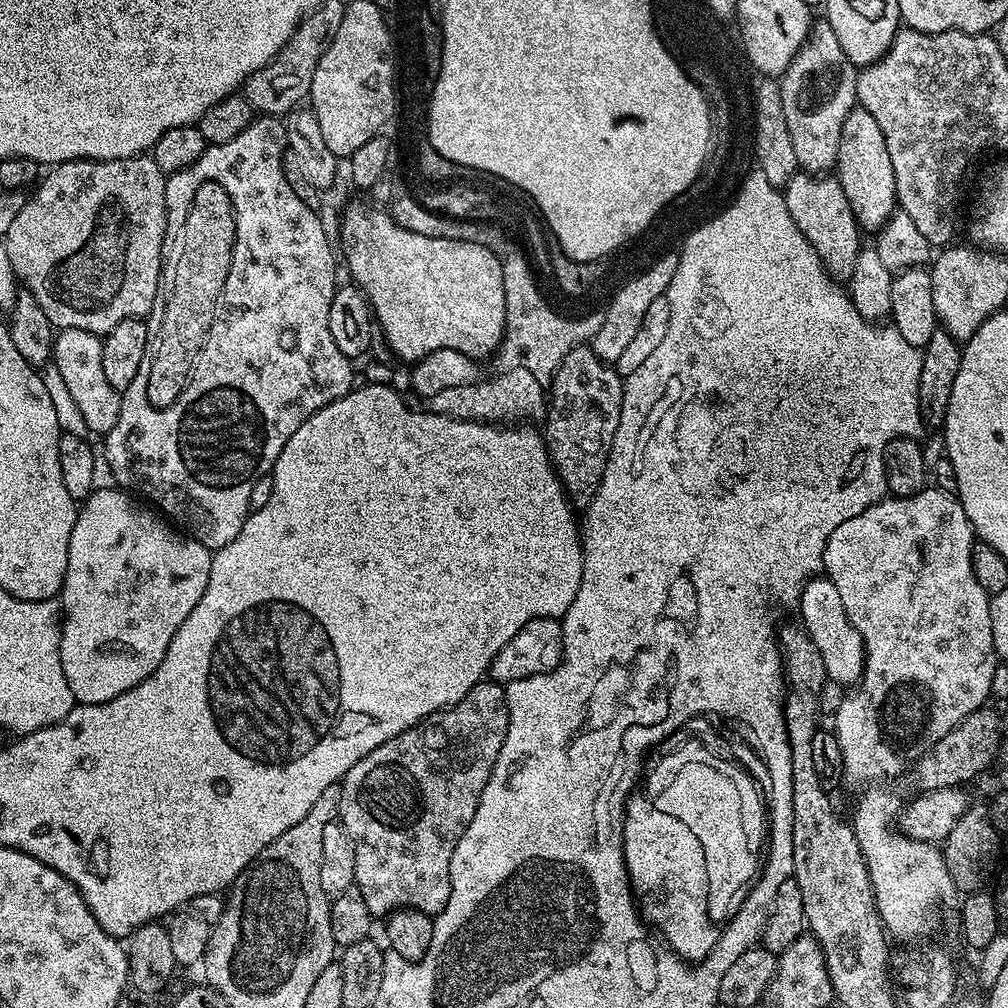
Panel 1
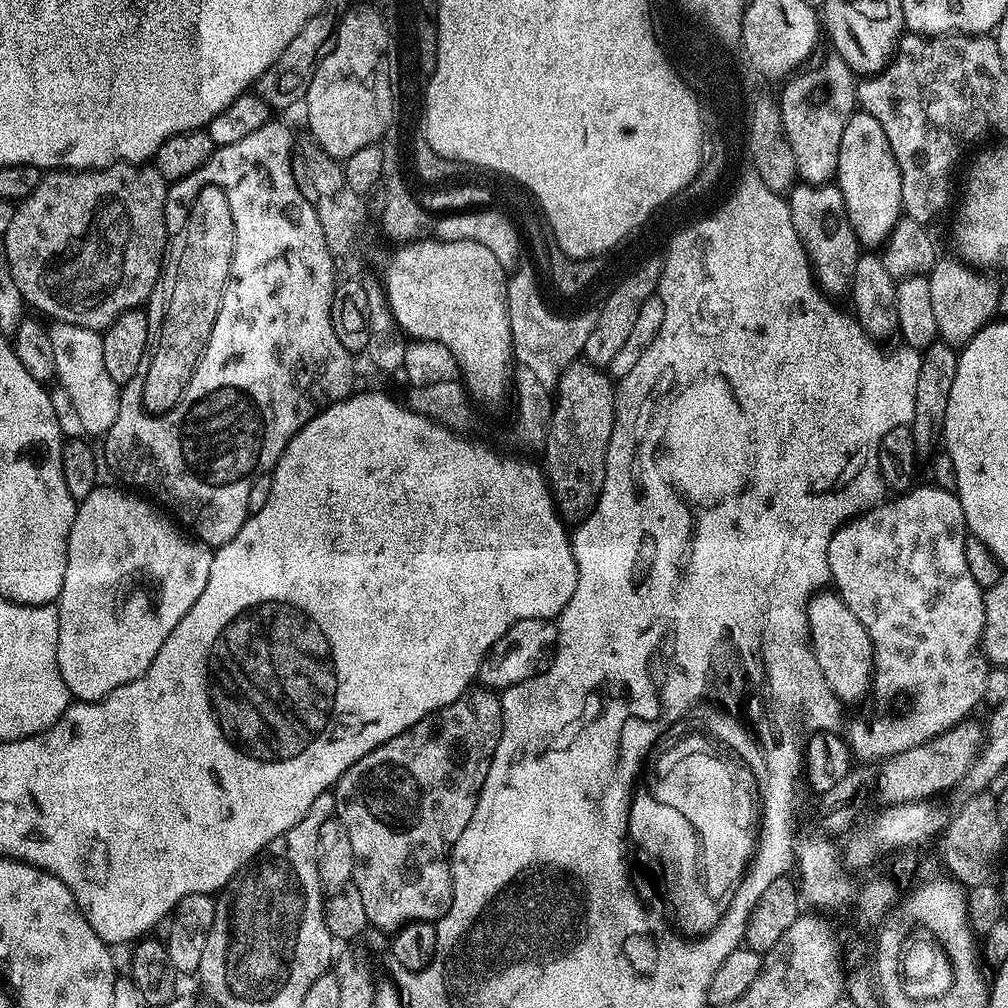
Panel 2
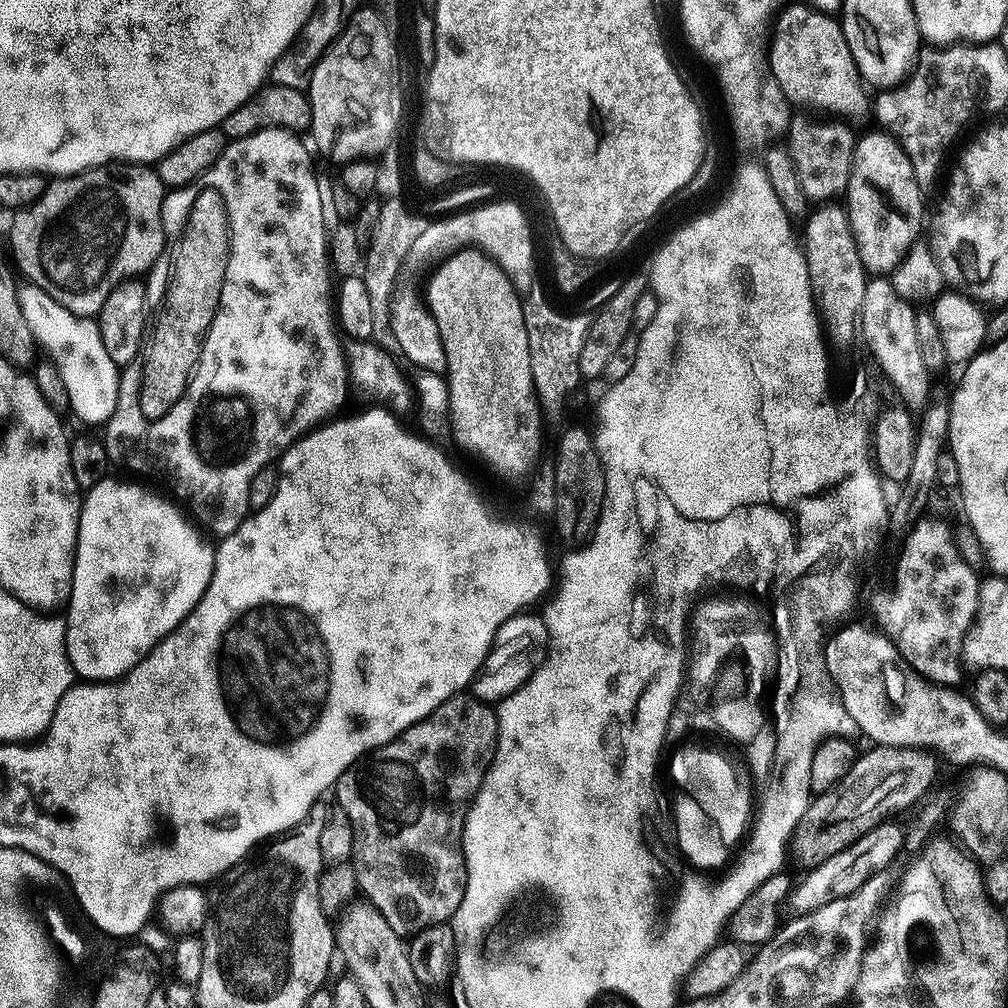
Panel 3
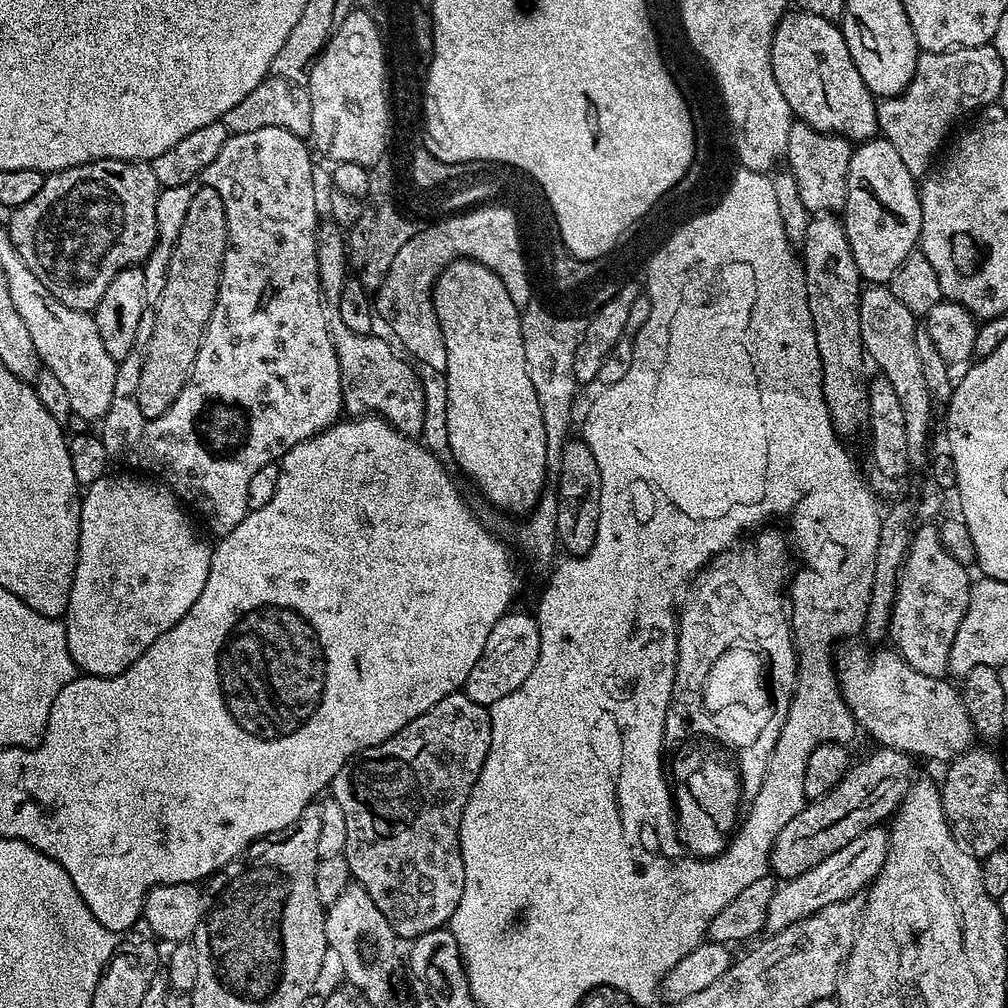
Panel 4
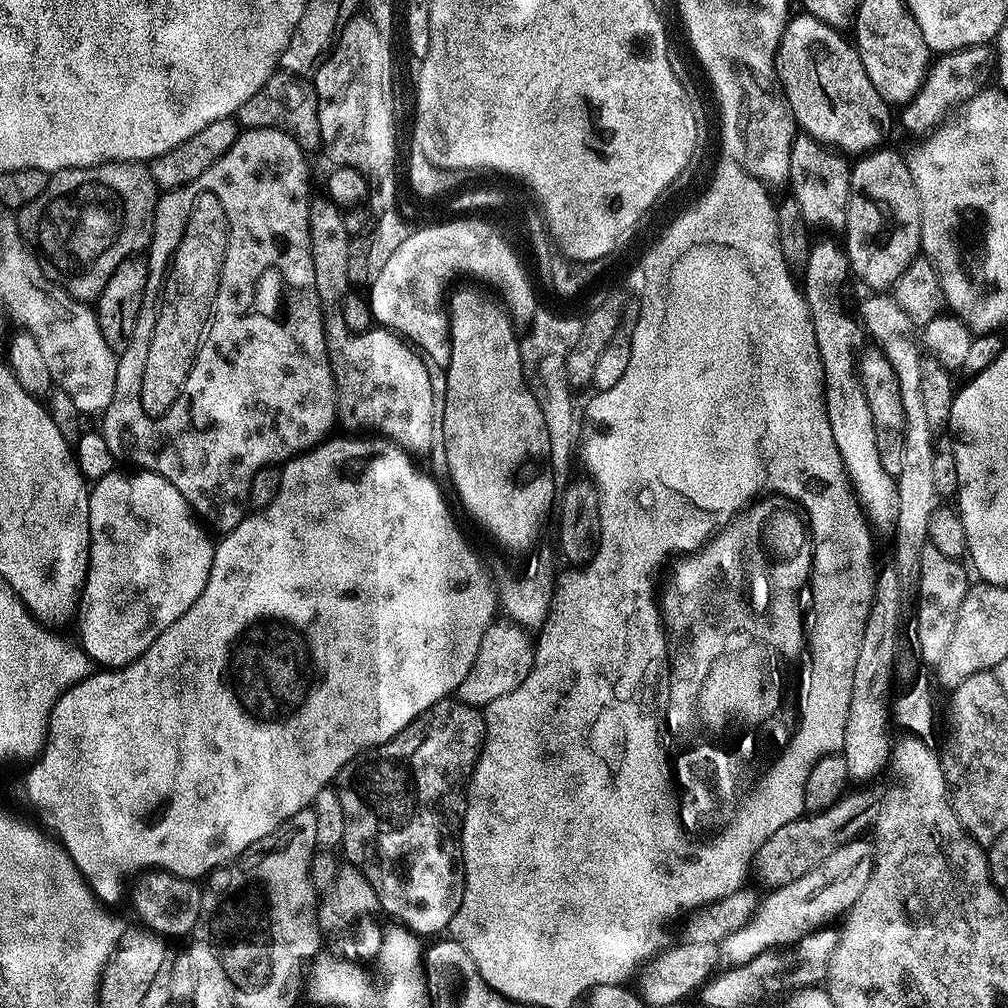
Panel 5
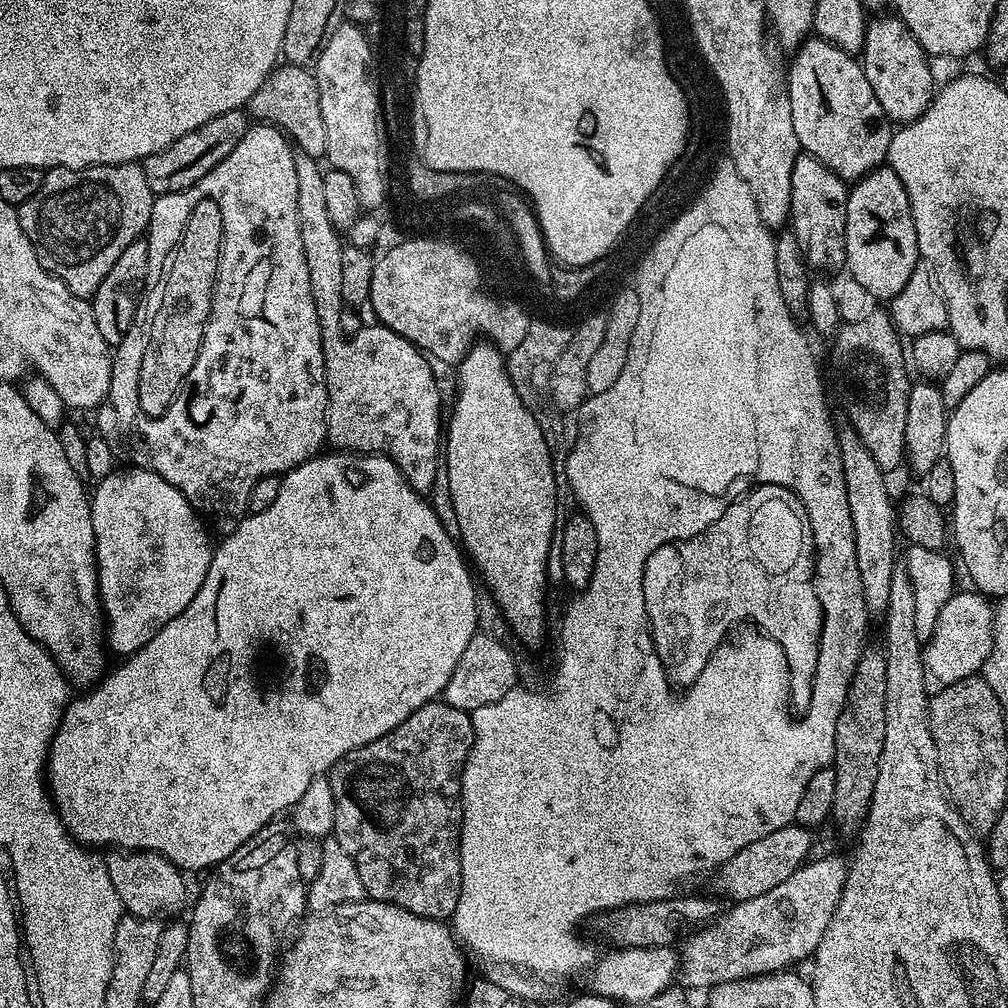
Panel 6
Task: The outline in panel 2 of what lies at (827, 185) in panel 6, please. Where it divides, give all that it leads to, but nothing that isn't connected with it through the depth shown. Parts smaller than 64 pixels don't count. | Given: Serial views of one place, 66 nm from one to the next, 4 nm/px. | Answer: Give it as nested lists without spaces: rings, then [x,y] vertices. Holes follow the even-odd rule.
[[[829,55],[829,60],[824,61],[818,68],[810,72],[796,74],[787,81],[788,84],[778,95],[778,103],[783,113],[783,125],[786,133],[791,137],[790,150],[794,150],[794,162],[796,163],[796,175],[805,184],[831,184],[836,179],[836,172],[840,168],[840,147],[842,146],[842,134],[846,130],[846,124],[853,112],[857,111],[856,86],[857,73],[841,56]]]

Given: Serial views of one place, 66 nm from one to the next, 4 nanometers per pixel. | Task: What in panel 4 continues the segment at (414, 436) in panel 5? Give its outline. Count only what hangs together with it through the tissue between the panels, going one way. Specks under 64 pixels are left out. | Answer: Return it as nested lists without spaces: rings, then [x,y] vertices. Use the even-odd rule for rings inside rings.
[[[324,298],[324,317],[328,319],[328,333],[332,335],[332,345],[338,354],[344,387],[343,411],[352,418],[386,420],[404,436],[419,437],[424,424],[424,386],[421,377],[416,377],[415,370],[386,341],[379,340],[375,334],[361,334],[346,326],[339,313],[338,298]]]

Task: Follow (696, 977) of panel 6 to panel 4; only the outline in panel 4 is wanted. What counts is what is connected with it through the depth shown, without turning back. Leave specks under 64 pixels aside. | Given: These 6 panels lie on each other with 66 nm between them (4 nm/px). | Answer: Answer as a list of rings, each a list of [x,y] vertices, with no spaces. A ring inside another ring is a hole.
[[[880,826],[867,828],[861,836],[854,838],[854,842],[842,846],[842,850],[830,854],[830,858],[818,862],[818,866],[806,870],[806,874],[783,881],[770,902],[767,931],[777,934],[793,924],[799,924],[807,916],[814,916],[824,908],[829,908],[831,904],[853,899],[860,894],[856,892],[863,893],[879,876],[884,868],[884,860],[888,857],[889,833],[882,829]]]

